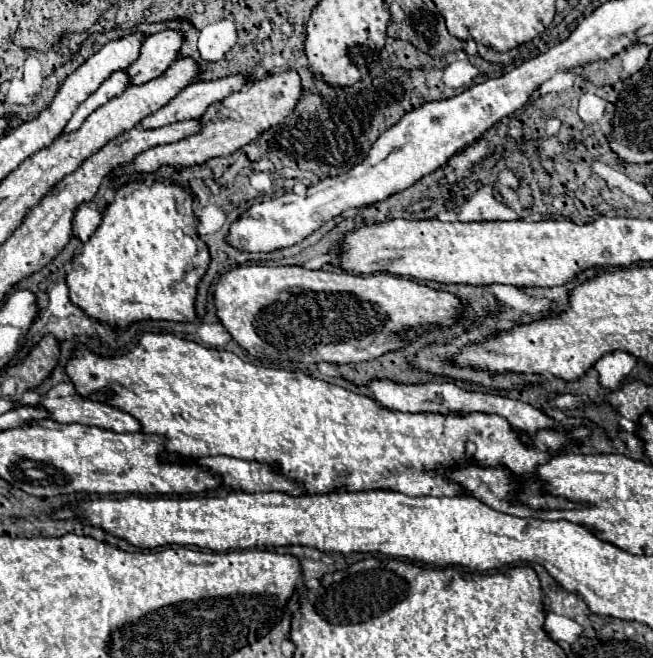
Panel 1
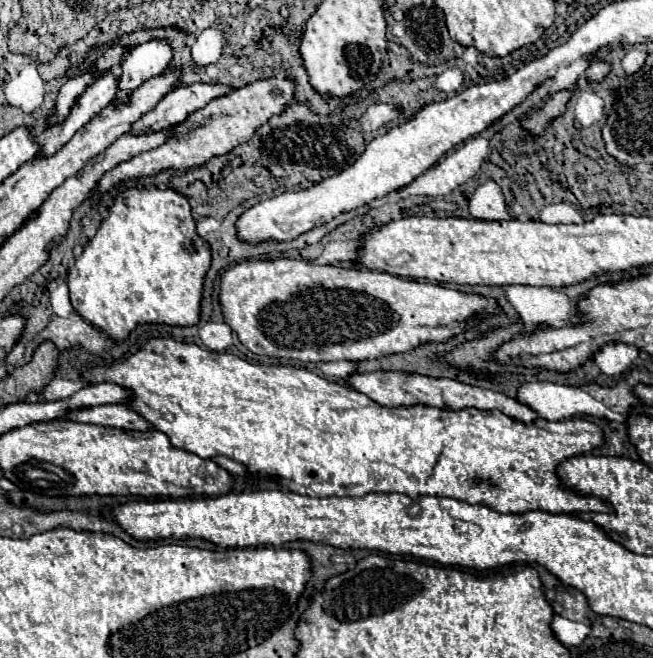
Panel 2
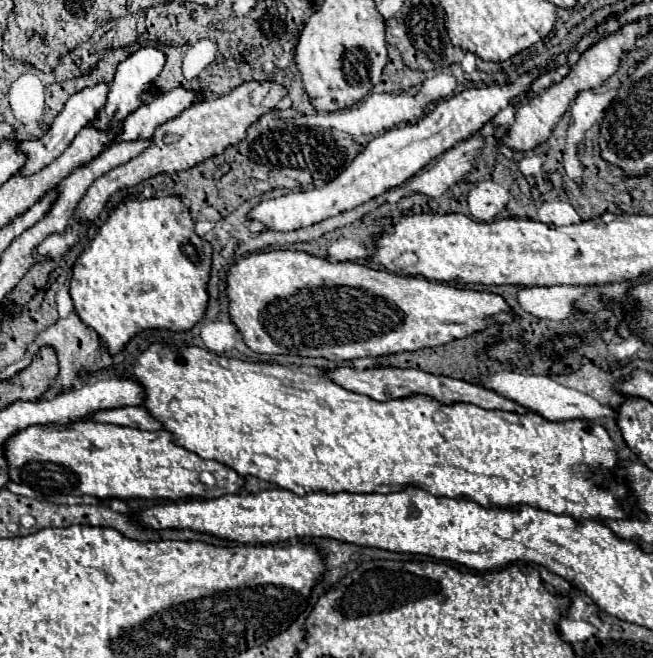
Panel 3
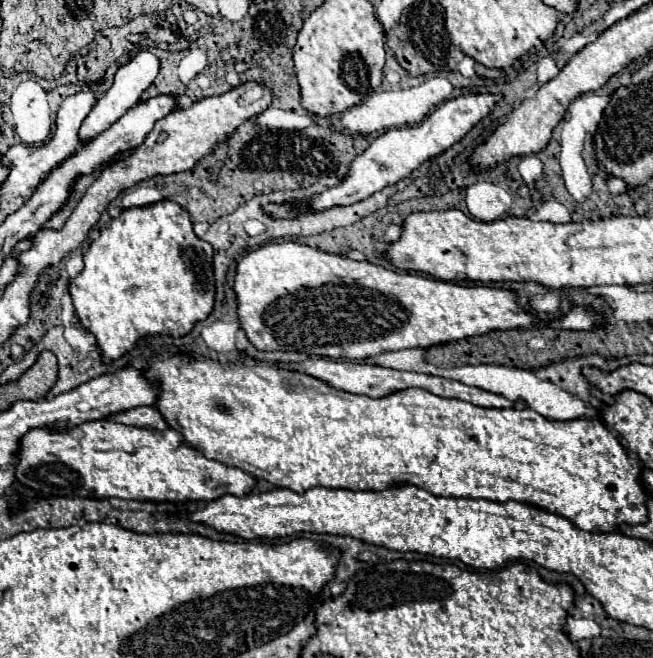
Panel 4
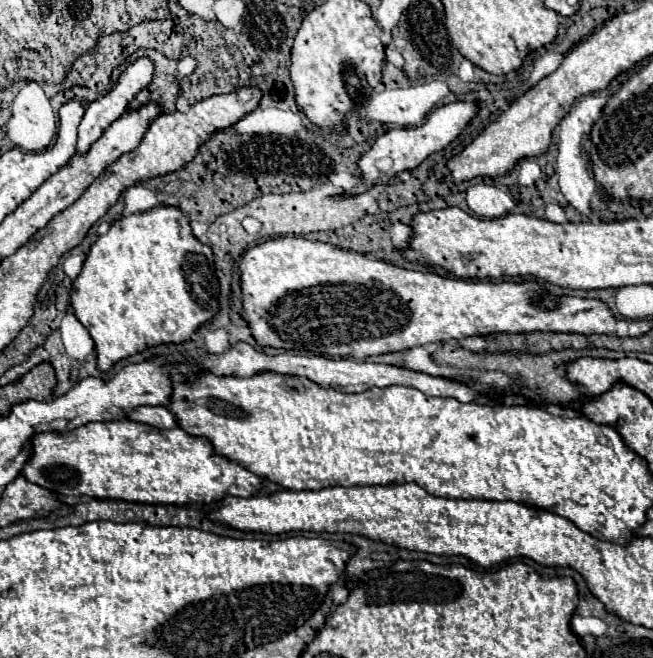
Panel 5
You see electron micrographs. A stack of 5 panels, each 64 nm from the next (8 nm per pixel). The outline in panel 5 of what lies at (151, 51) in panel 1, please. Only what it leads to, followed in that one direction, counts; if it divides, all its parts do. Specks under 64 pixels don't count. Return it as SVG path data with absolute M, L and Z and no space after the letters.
M142 56L142 58L138 58L136 62L132 62L132 64L120 74L118 84L112 86L112 90L110 90L104 98L98 98L96 102L90 102L88 108L86 108L86 112L84 112L82 122L80 122L80 126L78 126L78 152L86 152L86 150L90 148L90 144L96 142L96 140L102 136L102 132L104 132L114 120L118 120L118 118L126 112L128 104L136 98L136 94L138 94L142 88L146 88L146 86L152 82L152 78L154 78L154 62L152 62L148 56Z

